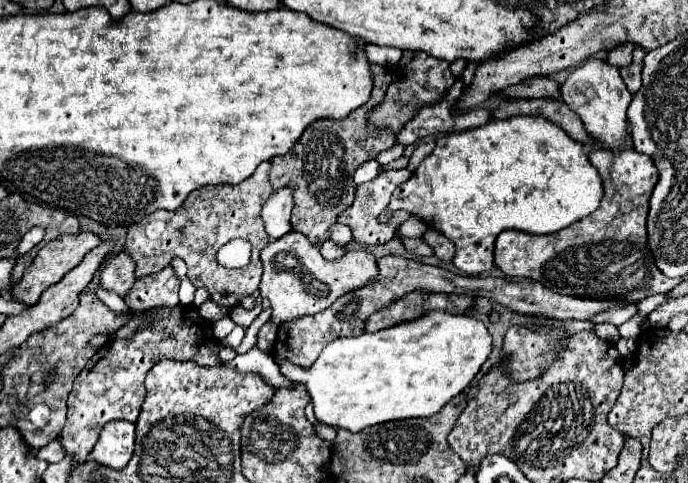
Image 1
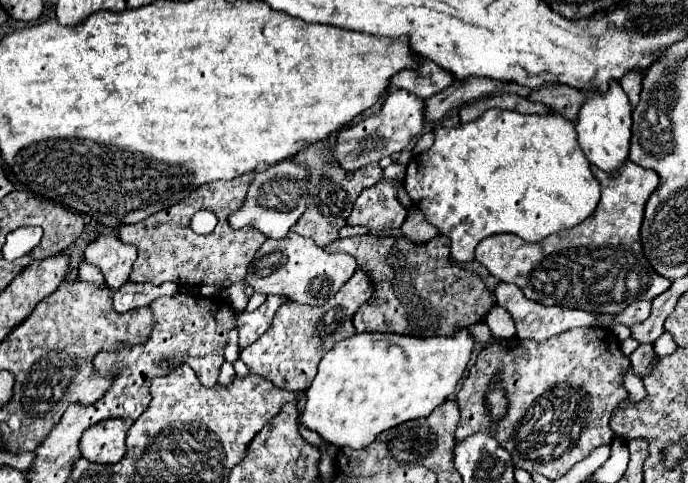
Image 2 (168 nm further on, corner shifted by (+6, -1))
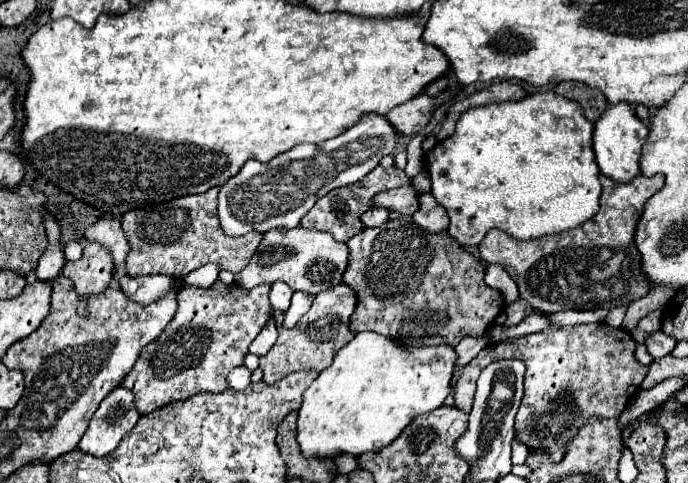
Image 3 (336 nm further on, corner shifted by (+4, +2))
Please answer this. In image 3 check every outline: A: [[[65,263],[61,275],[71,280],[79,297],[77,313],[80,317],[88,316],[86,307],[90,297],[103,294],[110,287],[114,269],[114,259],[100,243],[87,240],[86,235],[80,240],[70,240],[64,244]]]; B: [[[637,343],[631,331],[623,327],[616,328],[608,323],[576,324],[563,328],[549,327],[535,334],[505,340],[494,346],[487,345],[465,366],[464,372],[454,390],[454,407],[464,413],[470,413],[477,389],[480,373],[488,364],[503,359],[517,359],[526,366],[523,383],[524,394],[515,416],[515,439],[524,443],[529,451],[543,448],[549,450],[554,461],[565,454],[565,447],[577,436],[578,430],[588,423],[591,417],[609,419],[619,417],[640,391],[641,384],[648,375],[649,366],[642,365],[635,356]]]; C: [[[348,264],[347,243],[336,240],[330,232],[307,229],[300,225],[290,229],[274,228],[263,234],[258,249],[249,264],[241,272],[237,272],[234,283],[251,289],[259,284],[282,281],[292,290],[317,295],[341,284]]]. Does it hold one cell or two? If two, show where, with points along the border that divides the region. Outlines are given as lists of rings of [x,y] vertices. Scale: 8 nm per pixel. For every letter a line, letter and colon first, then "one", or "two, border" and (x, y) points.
A: two, border (79, 241), (81, 246), (79, 257), (74, 260), (65, 261)
B: one
C: one

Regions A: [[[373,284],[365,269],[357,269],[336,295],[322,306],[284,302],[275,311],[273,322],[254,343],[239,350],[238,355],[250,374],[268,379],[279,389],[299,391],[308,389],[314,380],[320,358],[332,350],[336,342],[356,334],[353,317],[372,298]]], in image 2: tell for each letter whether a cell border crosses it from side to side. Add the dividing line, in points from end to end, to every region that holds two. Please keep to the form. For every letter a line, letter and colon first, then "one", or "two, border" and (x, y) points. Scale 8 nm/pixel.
A: one

